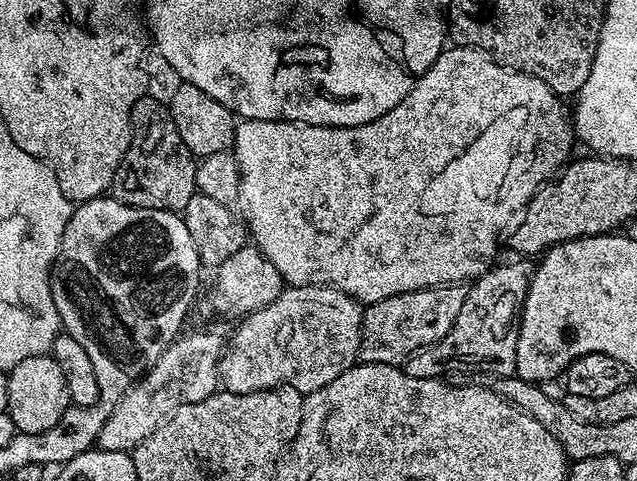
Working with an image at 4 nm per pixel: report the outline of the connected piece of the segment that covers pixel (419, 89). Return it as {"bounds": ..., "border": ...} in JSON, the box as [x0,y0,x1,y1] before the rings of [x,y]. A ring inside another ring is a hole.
{"bounds":[232,46,576,306],"border":[[[450,46],[441,52],[436,62],[432,62],[429,70],[416,81],[412,90],[408,90],[403,100],[396,102],[396,106],[392,106],[388,114],[367,124],[329,128],[291,120],[239,119],[234,125],[232,151],[242,175],[238,194],[240,208],[246,211],[244,223],[249,239],[253,247],[260,249],[268,258],[268,262],[276,266],[287,285],[328,284],[331,288],[347,292],[363,306],[375,304],[384,298],[392,298],[392,294],[404,294],[408,290],[473,282],[489,272],[499,259],[498,235],[501,234],[502,227],[506,223],[509,225],[538,193],[538,189],[553,180],[571,159],[570,151],[573,150],[574,144],[576,145],[576,137],[571,113],[567,105],[565,108],[562,104],[565,104],[563,97],[557,96],[548,85],[540,82],[540,78],[532,78],[523,72],[513,72],[475,48]]]}

